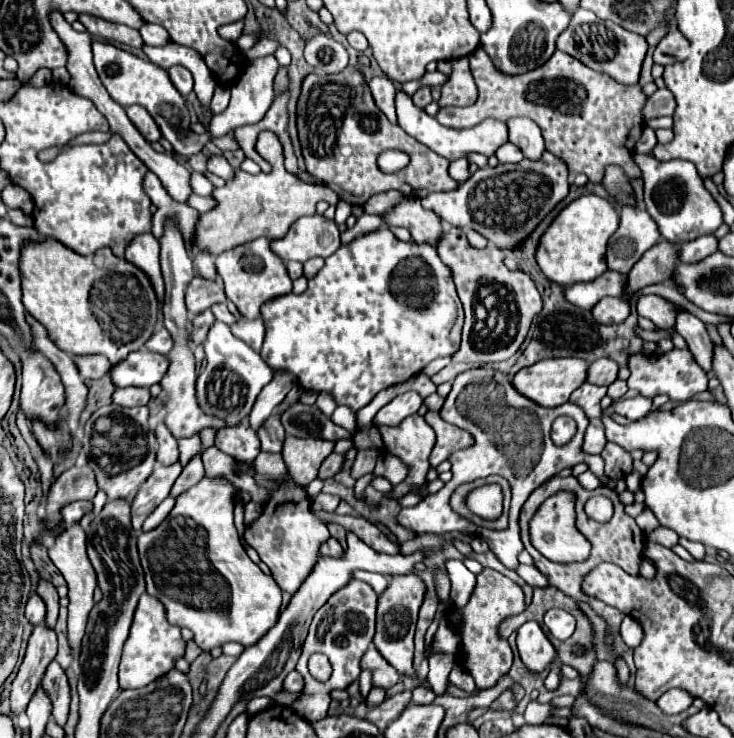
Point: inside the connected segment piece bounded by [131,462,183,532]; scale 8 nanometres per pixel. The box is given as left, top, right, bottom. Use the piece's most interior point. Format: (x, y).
(157, 489)

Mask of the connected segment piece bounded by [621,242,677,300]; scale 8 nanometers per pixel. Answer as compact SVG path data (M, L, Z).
M659 242L653 248L649 248L641 260L631 268L627 274L627 282L623 286L623 298L631 300L633 294L643 290L645 286L663 282L671 276L677 262L677 250L669 246L667 242Z

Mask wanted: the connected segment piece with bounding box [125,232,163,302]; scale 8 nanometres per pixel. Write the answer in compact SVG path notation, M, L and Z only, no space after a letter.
M135 234L133 240L125 248L125 258L145 270L149 278L153 278L153 286L157 290L159 302L163 300L163 278L161 278L161 268L159 268L159 242L153 234Z

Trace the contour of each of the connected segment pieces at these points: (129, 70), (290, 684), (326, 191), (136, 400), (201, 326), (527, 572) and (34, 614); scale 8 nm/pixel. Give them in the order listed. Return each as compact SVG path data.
M95 40L93 42L93 62L97 68L97 74L103 82L103 86L107 88L109 96L121 104L123 108L131 106L131 104L141 104L157 122L163 138L167 138L173 146L173 150L181 156L193 156L197 152L201 152L203 144L207 142L207 136L199 136L189 132L189 112L185 106L185 98L177 92L177 88L171 84L167 72L147 60L141 60L113 44Z
M291 672L287 678L285 678L285 682L283 682L283 688L287 688L287 690L293 690L293 692L299 692L301 688L303 688L303 678L299 676L299 672Z
M271 132L259 134L257 152L265 160L269 160L269 164L273 166L271 172L251 175L245 171L237 170L235 177L232 180L227 180L223 188L213 190L211 196L217 202L217 206L199 216L197 226L195 226L195 234L193 234L193 248L195 250L209 252L209 254L217 256L225 250L247 244L247 242L261 238L261 236L265 236L269 240L277 240L287 234L289 226L297 218L315 214L315 204L319 200L325 200L331 206L335 206L339 202L339 196L331 188L321 186L321 184L307 184L285 170L281 144L279 144L277 136L273 136Z
M115 388L113 392L113 404L125 406L125 408L143 406L149 402L149 398L151 394L147 388Z
M205 310L205 312L197 314L195 318L191 318L191 340L193 340L195 346L199 346L199 344L205 342L205 336L207 336L209 326L213 324L213 320L215 318L213 318L211 310Z
M519 566L519 570L517 570L517 574L529 584L529 586L539 586L539 588L543 588L543 586L547 586L547 582L545 582L545 576L535 568L535 566Z
M33 594L33 596L27 600L25 618L27 618L31 624L43 624L43 622L45 622L45 602L43 602L37 594Z

